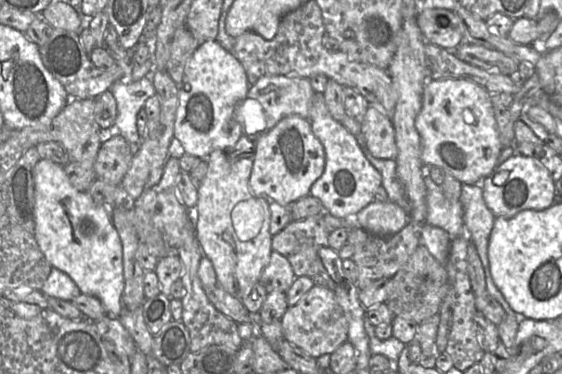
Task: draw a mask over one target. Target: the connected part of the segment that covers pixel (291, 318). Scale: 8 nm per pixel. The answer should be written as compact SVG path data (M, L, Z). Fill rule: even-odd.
M313 286L294 306L289 306L280 320L284 340L318 358L333 353L348 339L348 322L334 292Z

